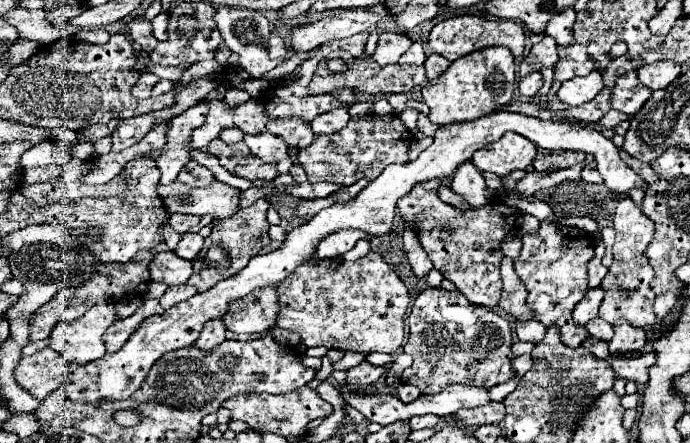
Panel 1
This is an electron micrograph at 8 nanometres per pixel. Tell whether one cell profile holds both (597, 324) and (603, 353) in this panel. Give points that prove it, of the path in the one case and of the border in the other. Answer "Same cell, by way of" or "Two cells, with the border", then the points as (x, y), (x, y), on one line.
Two cells, with the border (589, 336), (592, 336), (596, 339), (603, 339), (604, 341), (608, 342)

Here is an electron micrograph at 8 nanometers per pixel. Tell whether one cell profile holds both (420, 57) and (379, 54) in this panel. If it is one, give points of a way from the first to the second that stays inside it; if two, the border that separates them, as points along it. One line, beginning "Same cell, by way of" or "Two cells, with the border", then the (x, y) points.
Two cells, with the border (399, 62), (400, 57), (402, 57), (402, 55), (404, 55), (404, 53), (406, 53), (408, 49), (410, 49), (413, 43)

